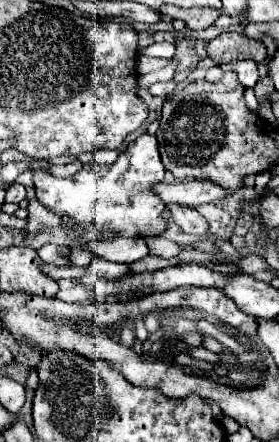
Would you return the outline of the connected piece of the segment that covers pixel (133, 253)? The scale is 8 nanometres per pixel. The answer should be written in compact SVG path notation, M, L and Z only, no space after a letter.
M143 238L91 240L91 242L87 242L87 248L109 262L121 262L121 264L131 264L131 262L137 262L151 254Z

